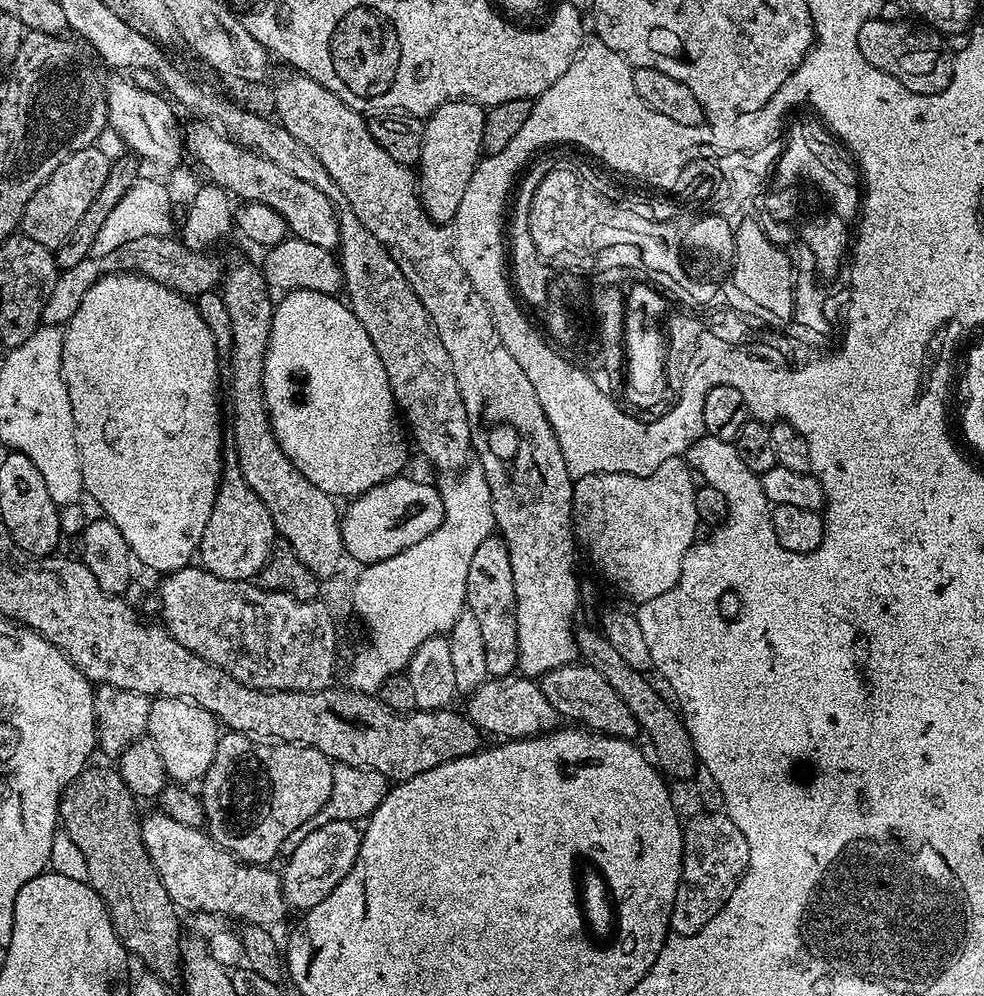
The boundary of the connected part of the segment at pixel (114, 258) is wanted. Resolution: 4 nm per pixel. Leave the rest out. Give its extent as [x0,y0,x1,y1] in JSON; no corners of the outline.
[40,236,221,326]

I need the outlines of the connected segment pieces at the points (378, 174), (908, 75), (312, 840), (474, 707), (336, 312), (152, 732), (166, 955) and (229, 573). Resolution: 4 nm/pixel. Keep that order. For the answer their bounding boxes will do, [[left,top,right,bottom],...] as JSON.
[[276,75,574,580],[856,18,950,90],[282,820,361,910],[466,674,561,738],[264,288,404,498],[147,696,221,782],[58,767,182,978],[198,476,278,580]]

